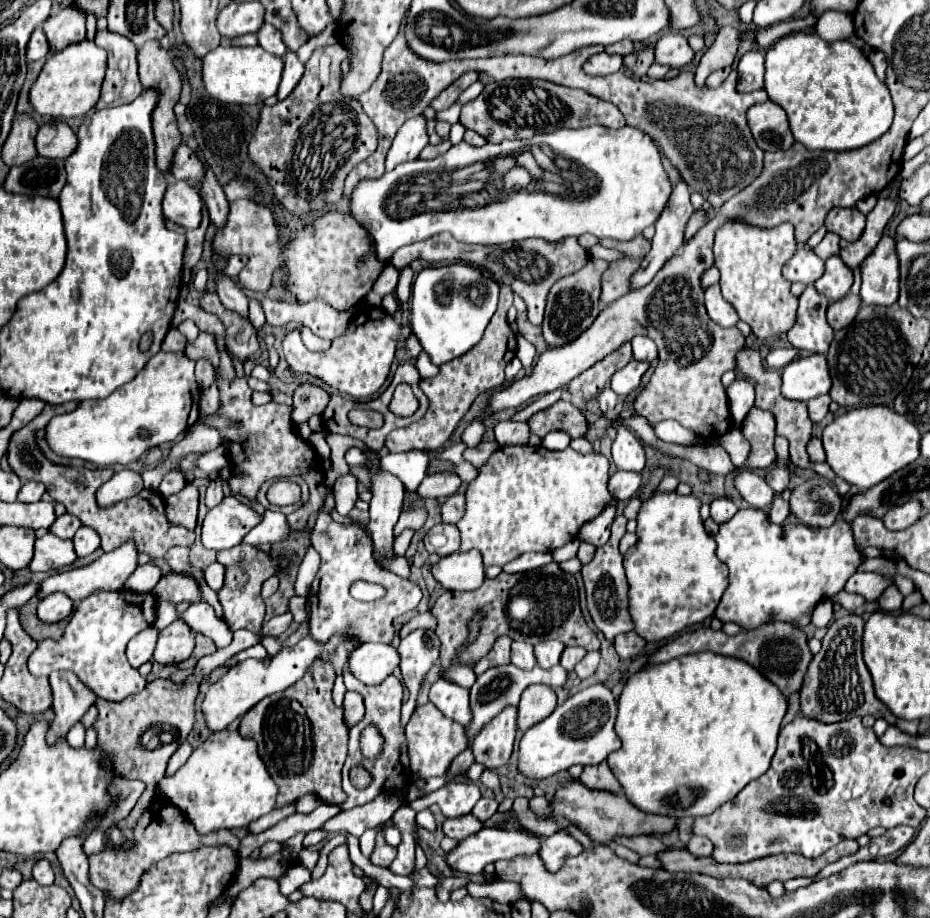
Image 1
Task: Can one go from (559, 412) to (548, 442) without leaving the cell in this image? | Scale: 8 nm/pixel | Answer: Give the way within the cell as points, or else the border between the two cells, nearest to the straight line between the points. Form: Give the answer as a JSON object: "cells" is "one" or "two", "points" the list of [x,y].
{"cells":"two","points":[[542,438],[544,438],[548,433],[551,433],[552,431],[565,431],[566,433],[569,433],[573,438]]}

